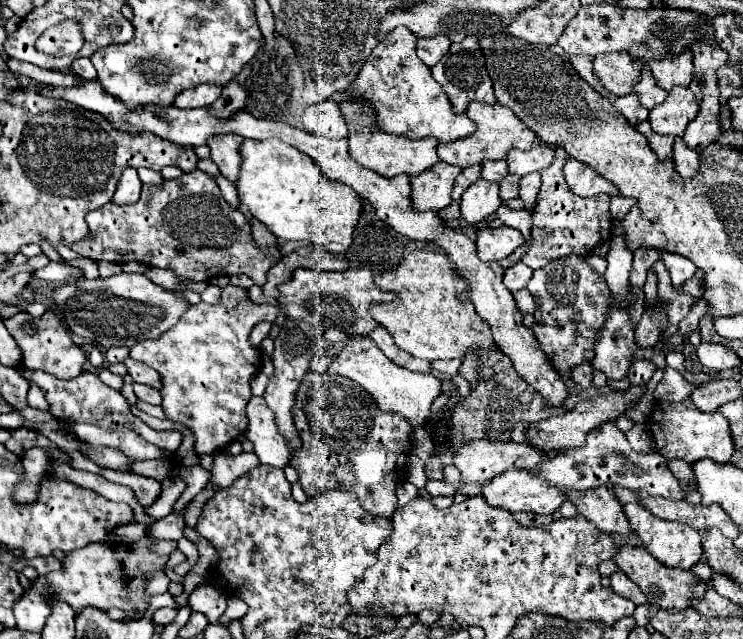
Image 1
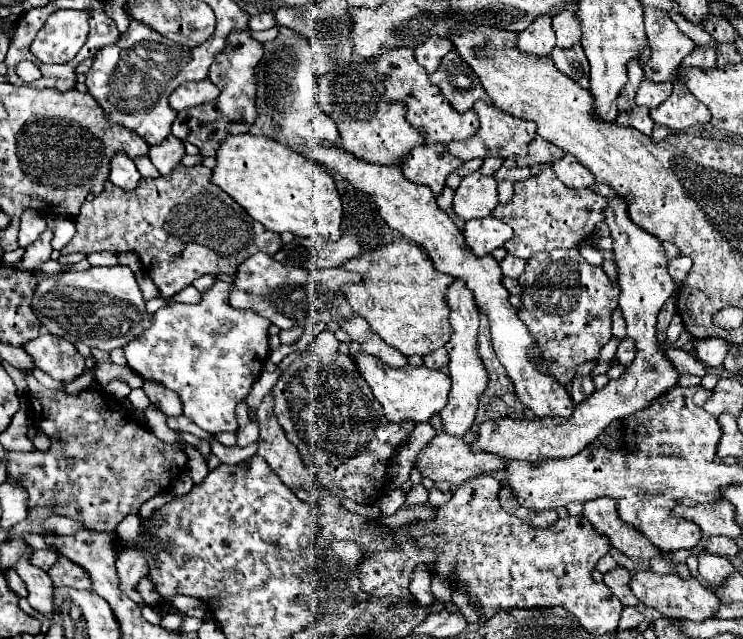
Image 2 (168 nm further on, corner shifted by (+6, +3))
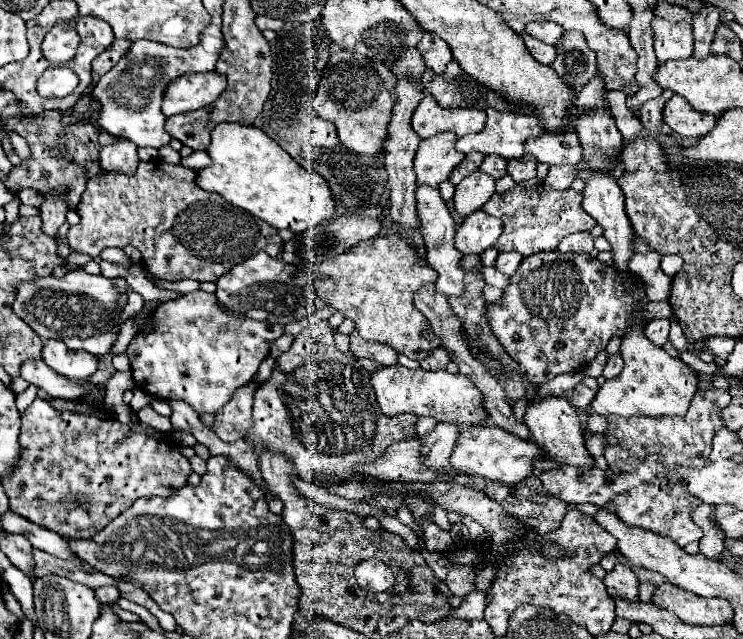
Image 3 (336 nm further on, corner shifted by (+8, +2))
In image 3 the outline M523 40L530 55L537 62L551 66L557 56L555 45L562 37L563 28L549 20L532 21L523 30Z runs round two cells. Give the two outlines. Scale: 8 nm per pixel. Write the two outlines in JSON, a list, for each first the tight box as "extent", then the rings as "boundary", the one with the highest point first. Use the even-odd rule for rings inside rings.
[{"extent":[523,20,563,45],"boundary":[[[549,20],[532,21],[525,26],[523,33],[533,36],[545,44],[557,45],[560,41],[560,37],[562,37],[563,28]]]},{"extent":[523,34,557,66],"boundary":[[[523,34],[523,40],[530,55],[534,57],[537,62],[545,66],[551,66],[557,56],[555,45],[545,44],[541,40],[537,40],[533,36]]]}]

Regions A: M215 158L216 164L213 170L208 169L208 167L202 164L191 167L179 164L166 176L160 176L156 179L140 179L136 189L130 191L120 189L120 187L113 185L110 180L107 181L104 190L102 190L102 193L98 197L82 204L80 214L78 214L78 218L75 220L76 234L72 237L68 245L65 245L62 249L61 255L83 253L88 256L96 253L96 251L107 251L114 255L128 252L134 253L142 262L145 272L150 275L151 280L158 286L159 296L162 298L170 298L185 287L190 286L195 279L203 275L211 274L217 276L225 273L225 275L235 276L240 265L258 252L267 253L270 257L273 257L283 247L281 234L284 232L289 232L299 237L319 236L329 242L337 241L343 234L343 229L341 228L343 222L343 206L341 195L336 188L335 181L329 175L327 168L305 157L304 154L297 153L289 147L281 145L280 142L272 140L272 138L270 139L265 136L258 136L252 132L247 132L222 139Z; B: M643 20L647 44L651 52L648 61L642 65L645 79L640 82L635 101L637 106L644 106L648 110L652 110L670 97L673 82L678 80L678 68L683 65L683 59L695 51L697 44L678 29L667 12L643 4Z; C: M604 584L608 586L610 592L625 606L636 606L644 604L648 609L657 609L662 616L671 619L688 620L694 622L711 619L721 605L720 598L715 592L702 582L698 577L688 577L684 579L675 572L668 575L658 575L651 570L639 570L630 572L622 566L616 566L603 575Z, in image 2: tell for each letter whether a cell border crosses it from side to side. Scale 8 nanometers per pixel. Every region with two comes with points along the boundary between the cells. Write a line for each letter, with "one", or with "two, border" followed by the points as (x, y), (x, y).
A: two, border (213, 170), (211, 180), (215, 184), (228, 194), (249, 216), (266, 228), (280, 234)
B: two, border (645, 79), (649, 78), (658, 83), (666, 80), (672, 82)
C: two, border (631, 572), (628, 585), (639, 602)

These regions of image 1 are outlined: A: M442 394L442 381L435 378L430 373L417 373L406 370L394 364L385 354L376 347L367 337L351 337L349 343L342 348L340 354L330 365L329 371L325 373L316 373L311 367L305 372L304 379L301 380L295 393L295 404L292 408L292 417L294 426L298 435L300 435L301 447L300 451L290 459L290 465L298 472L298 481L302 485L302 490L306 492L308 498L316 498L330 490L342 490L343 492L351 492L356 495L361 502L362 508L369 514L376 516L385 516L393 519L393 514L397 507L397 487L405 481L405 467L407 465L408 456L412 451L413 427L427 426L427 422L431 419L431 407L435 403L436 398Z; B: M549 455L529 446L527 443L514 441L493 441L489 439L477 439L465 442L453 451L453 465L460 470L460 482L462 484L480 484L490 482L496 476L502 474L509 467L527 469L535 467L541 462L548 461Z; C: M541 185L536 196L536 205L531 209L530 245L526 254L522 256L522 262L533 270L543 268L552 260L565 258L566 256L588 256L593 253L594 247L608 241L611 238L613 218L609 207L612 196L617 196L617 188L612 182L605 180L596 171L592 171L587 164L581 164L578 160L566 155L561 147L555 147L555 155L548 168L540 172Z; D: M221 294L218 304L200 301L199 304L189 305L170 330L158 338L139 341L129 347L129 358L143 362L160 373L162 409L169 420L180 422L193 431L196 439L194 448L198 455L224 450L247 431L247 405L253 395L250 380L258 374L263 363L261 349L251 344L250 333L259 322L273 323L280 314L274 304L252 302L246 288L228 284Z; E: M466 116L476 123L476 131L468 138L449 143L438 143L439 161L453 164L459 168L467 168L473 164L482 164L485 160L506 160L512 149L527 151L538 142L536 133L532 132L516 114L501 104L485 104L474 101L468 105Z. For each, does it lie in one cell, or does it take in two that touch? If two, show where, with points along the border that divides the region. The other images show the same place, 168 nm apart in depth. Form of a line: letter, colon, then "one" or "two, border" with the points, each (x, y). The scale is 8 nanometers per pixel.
A: two, border (329, 371), (340, 373), (356, 381), (379, 407), (401, 415), (413, 426)
B: one
C: two, border (569, 157), (562, 172), (565, 182), (575, 193), (579, 196), (601, 193), (611, 196)
D: one
E: one

